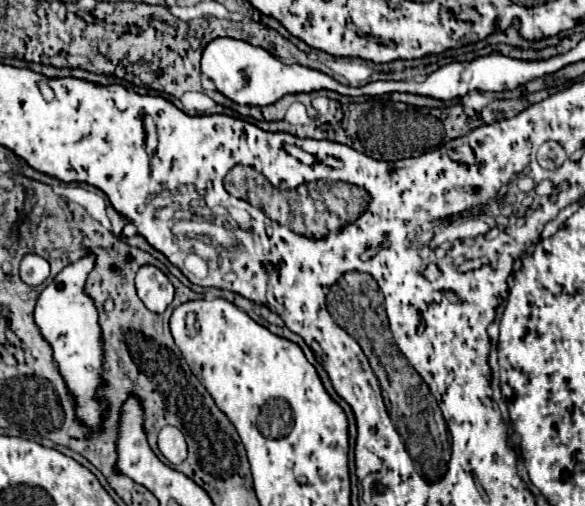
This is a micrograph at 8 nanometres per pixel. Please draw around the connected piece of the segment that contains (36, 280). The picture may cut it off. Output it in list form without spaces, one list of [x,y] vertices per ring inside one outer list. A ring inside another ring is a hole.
[[[27,254],[20,263],[20,278],[30,286],[42,284],[46,280],[46,276],[48,276],[46,272],[48,272],[48,262],[38,254]]]

